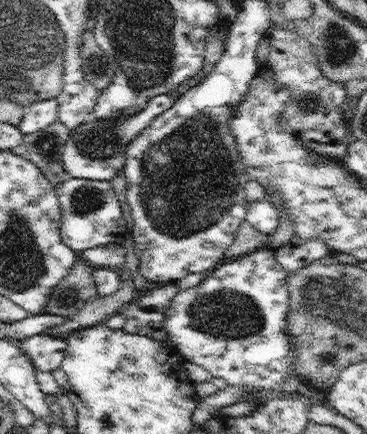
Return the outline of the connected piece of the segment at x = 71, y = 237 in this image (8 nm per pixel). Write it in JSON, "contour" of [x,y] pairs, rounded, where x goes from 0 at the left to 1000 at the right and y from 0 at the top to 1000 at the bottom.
{"contour":[[[196,408],[161,422],[153,445],[166,472],[169,558],[207,583],[259,571],[259,567],[292,567],[300,560],[335,565],[341,546],[354,541],[324,459],[300,417],[243,417],[232,410]]]}

